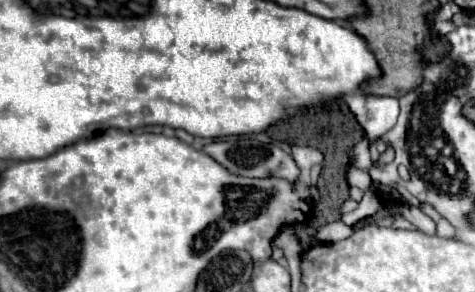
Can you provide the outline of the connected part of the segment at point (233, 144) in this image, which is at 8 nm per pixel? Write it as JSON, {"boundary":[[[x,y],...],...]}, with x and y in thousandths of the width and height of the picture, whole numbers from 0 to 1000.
{"boundary":[[[499,466],[499,479],[444,486],[427,507],[427,521],[440,527],[453,555],[461,555],[469,575],[478,575],[495,603],[587,610],[587,616],[604,616],[608,630],[621,630],[629,616],[629,568],[621,562],[621,548],[600,514],[592,514],[579,493],[554,493],[554,486],[520,473],[520,466]]]}

